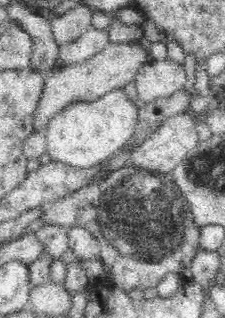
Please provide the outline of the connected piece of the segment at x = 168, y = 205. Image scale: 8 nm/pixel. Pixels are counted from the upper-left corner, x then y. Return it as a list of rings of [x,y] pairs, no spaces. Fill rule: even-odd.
[[[131,162],[125,163],[124,167],[108,170],[99,179],[47,203],[39,219],[45,225],[82,227],[97,236],[102,246],[100,260],[112,273],[112,277],[105,280],[122,286],[126,291],[154,288],[168,272],[186,272],[186,268],[191,268],[191,261],[200,247],[200,228],[193,222],[189,203],[178,185],[163,173],[135,166]]]

